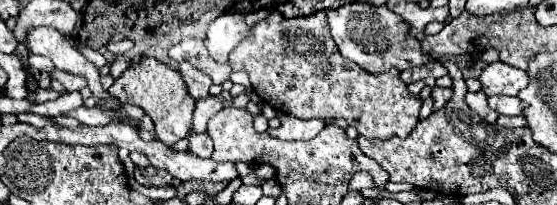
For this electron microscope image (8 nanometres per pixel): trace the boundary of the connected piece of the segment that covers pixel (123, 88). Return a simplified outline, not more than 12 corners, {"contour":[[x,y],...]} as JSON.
{"contour":[[143,57],[109,93],[143,109],[157,139],[191,131],[197,101],[181,75]]}

